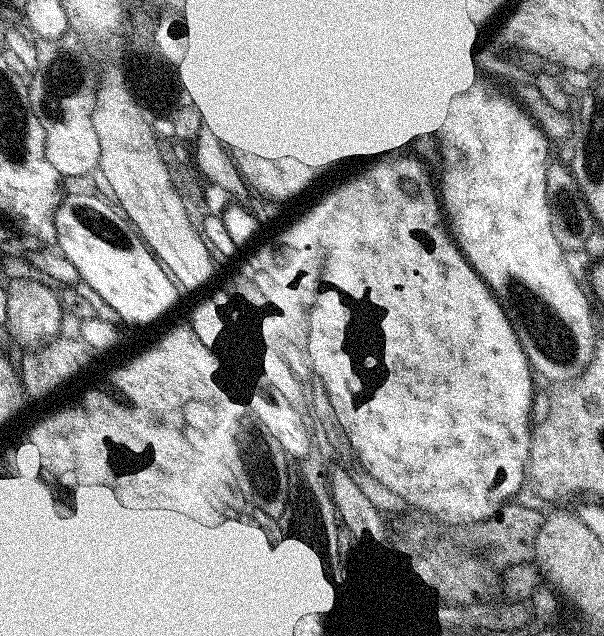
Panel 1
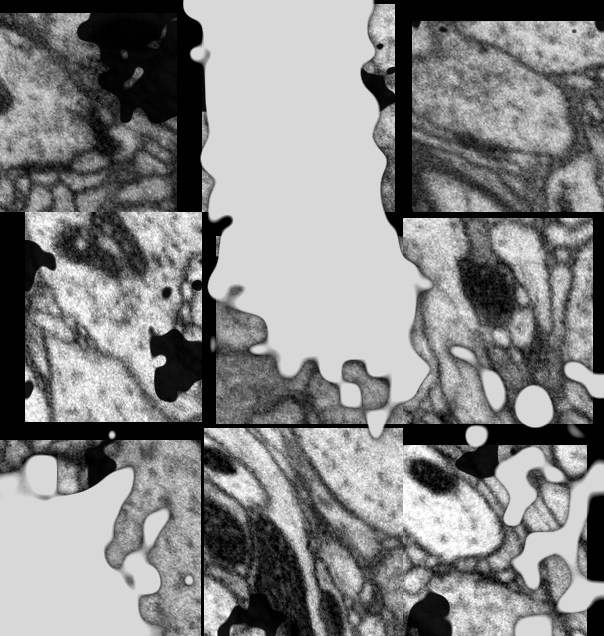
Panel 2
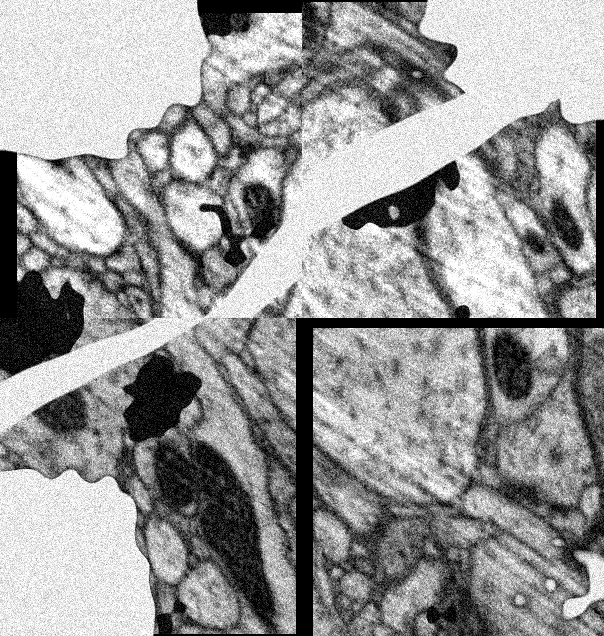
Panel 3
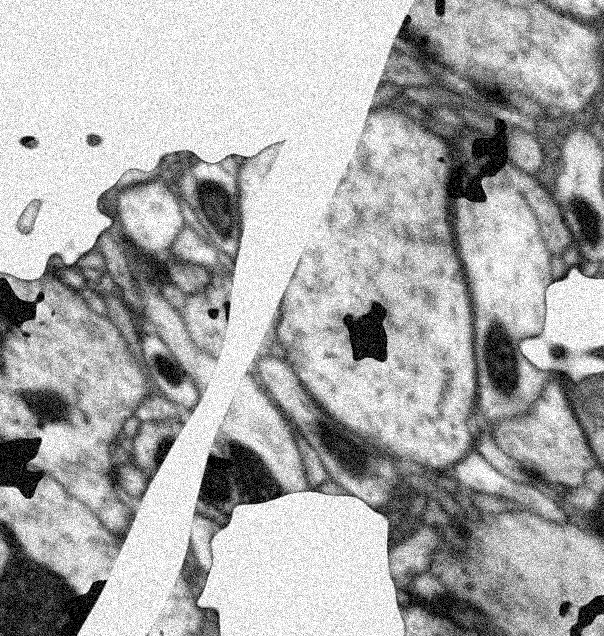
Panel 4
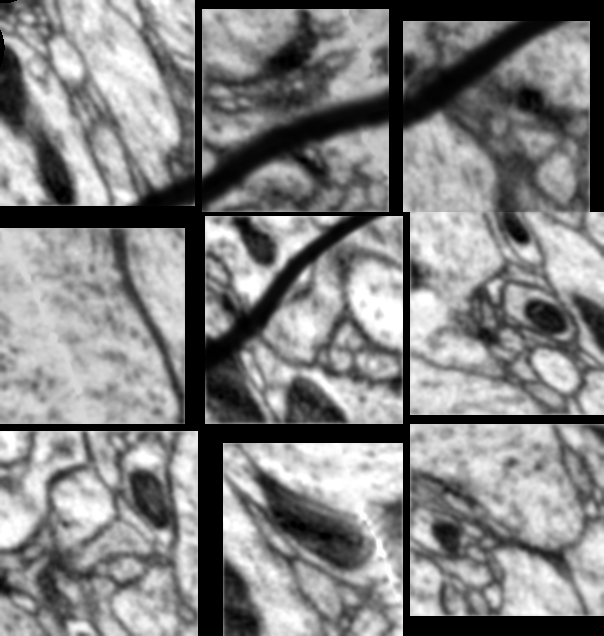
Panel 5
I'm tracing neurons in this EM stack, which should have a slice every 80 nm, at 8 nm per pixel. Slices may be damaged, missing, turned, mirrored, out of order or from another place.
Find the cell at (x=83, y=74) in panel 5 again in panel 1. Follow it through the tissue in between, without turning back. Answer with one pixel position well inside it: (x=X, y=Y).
(x=48, y=20)

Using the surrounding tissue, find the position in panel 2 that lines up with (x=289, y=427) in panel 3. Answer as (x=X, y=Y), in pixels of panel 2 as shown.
(x=330, y=483)

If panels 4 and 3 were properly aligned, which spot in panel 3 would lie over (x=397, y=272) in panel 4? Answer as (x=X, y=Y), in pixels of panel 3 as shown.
(x=377, y=311)

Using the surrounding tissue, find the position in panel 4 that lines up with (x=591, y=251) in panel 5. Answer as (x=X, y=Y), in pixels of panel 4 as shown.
(x=266, y=402)

